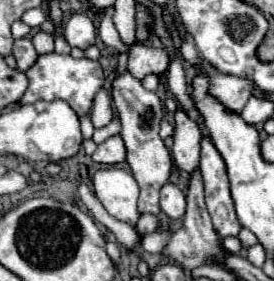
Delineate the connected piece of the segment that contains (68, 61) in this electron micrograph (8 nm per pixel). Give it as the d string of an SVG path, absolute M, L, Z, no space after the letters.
M48 53L40 55L38 61L26 71L26 77L30 79L30 85L18 105L28 105L34 101L54 101L54 99L66 99L70 107L78 113L78 117L88 115L92 109L92 99L96 91L104 85L104 73L98 61L90 61L86 57L74 59L70 55L58 55L58 53Z

